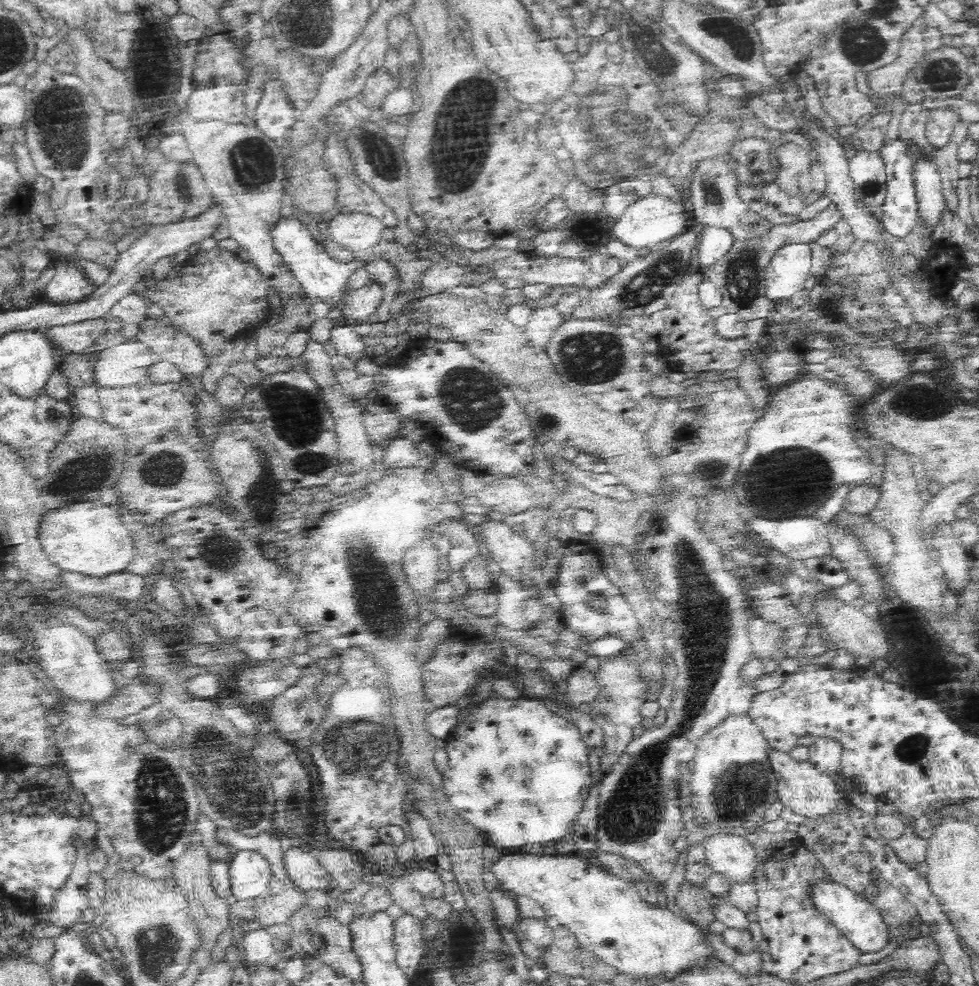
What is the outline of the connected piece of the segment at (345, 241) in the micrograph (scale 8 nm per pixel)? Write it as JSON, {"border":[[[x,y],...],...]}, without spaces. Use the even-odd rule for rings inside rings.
{"border":[[[335,211],[329,215],[330,238],[348,250],[368,250],[382,238],[384,223],[368,214]]]}

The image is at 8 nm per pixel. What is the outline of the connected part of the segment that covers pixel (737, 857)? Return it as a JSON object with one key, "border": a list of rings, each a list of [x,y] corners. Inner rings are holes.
{"border":[[[714,834],[703,842],[704,854],[714,873],[721,874],[730,883],[751,882],[757,866],[752,844],[736,834]]]}

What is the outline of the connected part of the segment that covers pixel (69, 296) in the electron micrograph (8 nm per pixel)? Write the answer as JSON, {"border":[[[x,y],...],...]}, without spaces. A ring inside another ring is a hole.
{"border":[[[57,259],[52,266],[54,277],[44,289],[48,303],[68,306],[86,300],[94,292],[96,287],[88,283],[82,270],[73,266],[70,259]]]}

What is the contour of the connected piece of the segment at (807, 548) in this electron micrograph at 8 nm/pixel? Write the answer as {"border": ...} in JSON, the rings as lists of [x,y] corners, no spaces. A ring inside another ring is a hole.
{"border":[[[757,516],[746,523],[759,541],[766,541],[782,554],[788,555],[792,550],[800,552],[800,561],[833,554],[826,523],[820,519],[803,516],[768,520]]]}

